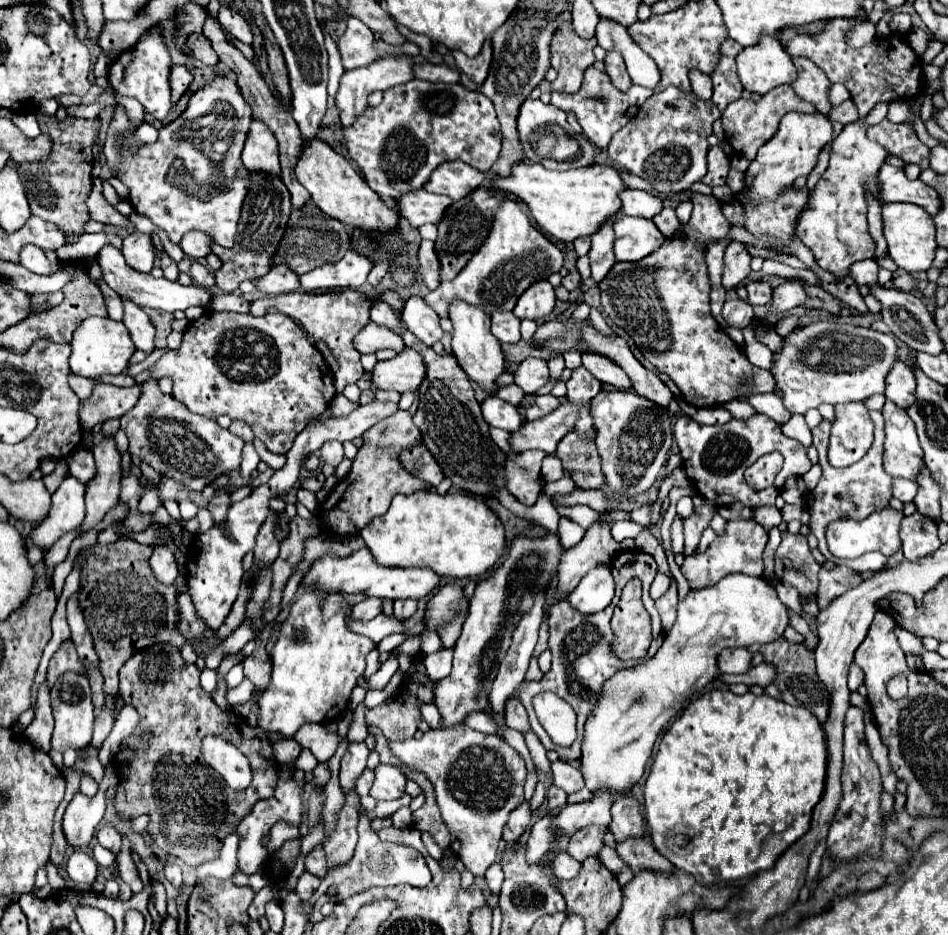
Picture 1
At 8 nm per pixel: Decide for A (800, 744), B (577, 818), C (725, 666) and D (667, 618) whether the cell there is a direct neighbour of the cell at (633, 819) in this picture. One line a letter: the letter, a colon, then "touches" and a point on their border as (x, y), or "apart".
A: touches (644, 816)
B: touches (610, 815)
C: apart
D: apart

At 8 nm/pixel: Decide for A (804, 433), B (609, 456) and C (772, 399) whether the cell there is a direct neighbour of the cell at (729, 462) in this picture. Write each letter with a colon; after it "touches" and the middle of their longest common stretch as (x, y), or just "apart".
A: touches (792, 438)
B: touches (672, 429)
C: touches (770, 417)

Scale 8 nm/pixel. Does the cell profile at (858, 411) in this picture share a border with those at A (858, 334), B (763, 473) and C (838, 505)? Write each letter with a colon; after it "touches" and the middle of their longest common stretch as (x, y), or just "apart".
A: touches (848, 402)
B: apart
C: touches (860, 458)

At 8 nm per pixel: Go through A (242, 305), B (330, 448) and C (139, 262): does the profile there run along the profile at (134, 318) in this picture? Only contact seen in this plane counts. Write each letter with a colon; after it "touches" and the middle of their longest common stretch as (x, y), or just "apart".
A: apart
B: apart
C: apart

